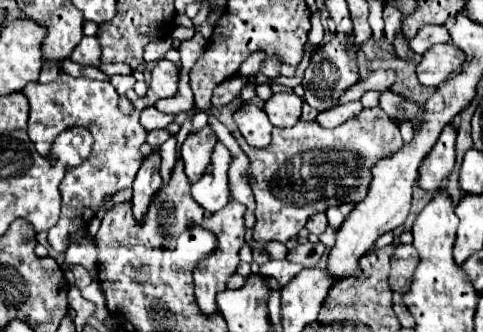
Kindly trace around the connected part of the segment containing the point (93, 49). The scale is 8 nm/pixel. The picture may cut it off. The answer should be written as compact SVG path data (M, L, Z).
M83 36L83 40L73 48L69 58L79 64L99 66L99 62L101 62L99 56L101 56L101 46L99 46L97 36Z

